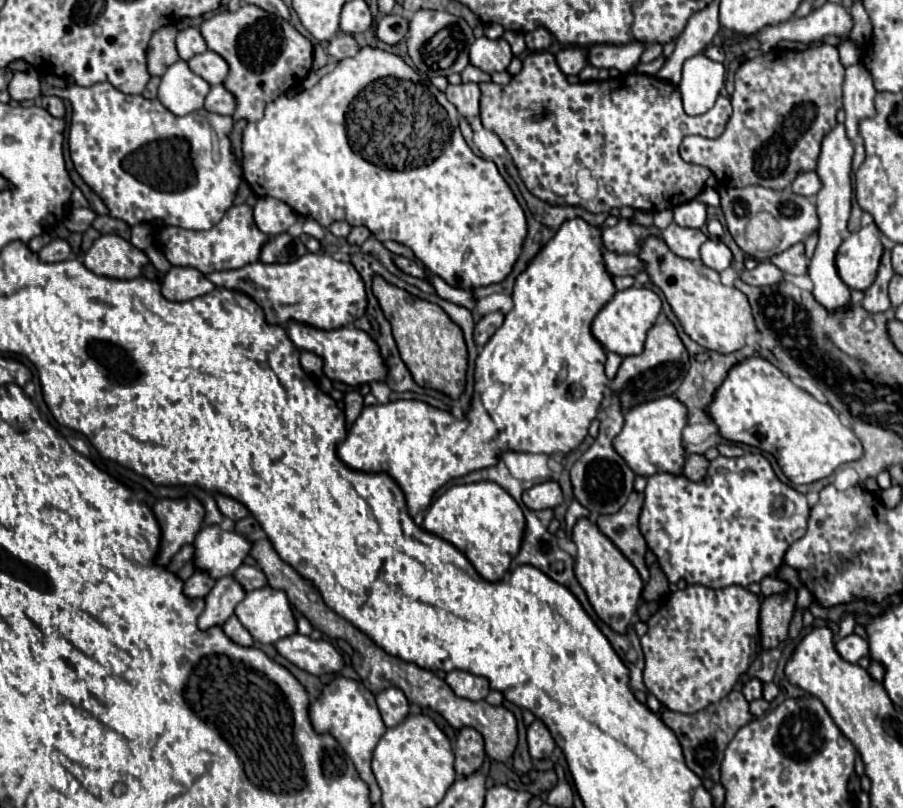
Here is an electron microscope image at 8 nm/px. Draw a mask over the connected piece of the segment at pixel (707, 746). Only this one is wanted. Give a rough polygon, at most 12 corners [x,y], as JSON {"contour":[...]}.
{"contour":[[733,690],[695,714],[661,718],[677,734],[687,766],[719,782],[725,746],[753,720]]}

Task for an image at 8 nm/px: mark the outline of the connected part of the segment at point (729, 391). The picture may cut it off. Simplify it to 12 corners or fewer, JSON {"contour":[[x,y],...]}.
{"contour":[[763,358],[709,406],[723,438],[775,456],[793,484],[863,446],[829,404]]}

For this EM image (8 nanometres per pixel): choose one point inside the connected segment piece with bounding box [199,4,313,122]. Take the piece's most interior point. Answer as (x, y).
(266, 55)

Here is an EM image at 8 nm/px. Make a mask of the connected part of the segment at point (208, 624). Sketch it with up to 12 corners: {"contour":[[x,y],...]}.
{"contour":[[233,576],[219,578],[205,598],[199,628],[223,626],[245,598]]}

